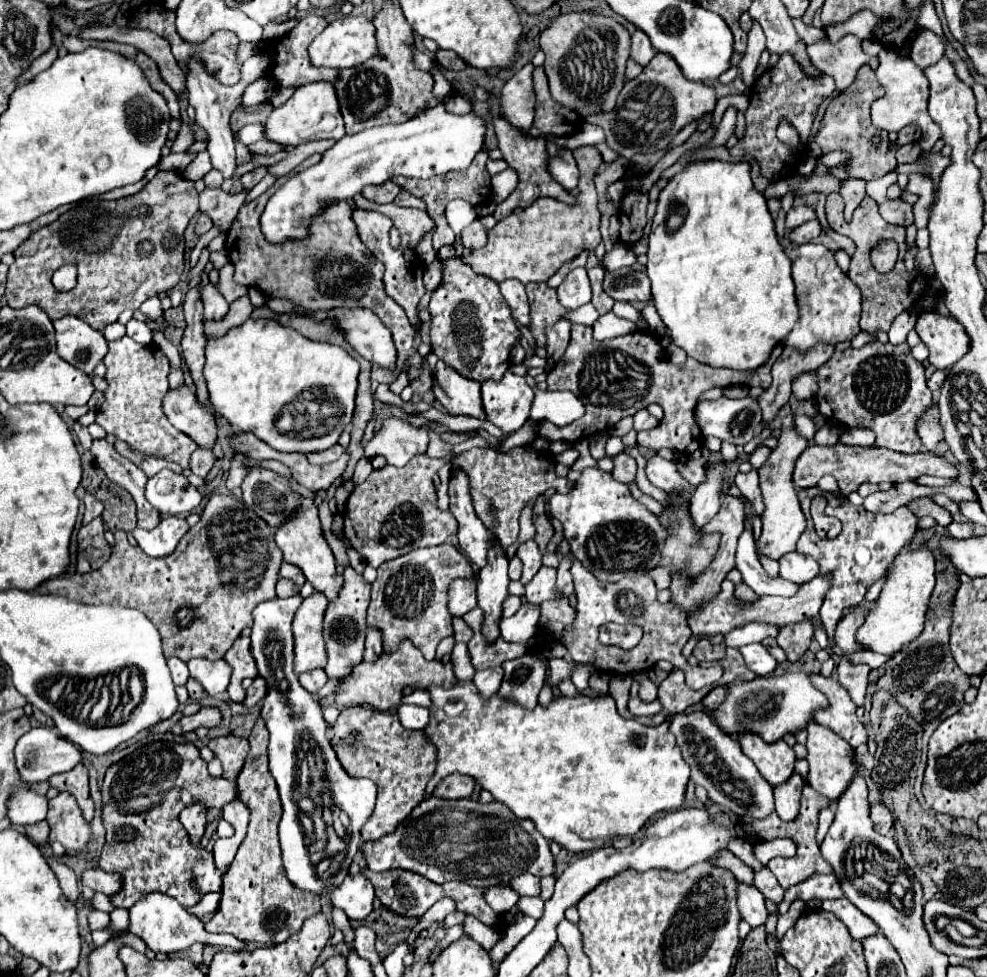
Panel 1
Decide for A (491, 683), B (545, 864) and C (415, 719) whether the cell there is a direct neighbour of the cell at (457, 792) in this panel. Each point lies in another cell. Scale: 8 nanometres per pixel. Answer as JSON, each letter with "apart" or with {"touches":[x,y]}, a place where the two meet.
{"A":"apart","B":{"touches":[450,799]},"C":"apart"}

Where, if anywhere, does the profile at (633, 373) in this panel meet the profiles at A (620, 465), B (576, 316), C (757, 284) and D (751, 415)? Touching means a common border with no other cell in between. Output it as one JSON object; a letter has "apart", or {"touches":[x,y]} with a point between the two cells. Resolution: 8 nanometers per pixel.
{"A":"apart","B":{"touches":[582,324]},"C":{"touches":[733,368]},"D":{"touches":[695,420]}}

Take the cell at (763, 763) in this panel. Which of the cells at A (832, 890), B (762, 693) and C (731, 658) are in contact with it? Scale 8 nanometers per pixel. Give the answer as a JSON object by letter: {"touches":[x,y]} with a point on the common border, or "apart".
{"A":"apart","B":{"touches":[759,736]},"C":"apart"}

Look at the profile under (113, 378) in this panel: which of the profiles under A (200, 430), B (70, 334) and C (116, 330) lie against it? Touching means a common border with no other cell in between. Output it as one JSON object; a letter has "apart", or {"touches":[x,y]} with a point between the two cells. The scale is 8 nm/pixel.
{"A":{"touches":[174,424]},"B":{"touches":[107,351]},"C":{"touches":[118,338]}}

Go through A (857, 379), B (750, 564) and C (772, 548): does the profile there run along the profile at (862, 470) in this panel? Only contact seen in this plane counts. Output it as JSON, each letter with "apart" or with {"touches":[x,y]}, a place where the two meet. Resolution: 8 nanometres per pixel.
{"A":{"touches":[896,450]},"B":"apart","C":{"touches":[794,468]}}

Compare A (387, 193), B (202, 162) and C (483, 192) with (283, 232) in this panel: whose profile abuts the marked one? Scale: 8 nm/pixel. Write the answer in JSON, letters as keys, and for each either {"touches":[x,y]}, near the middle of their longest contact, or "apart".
{"A":{"touches":[375,184]},"B":"apart","C":{"touches":[438,175]}}

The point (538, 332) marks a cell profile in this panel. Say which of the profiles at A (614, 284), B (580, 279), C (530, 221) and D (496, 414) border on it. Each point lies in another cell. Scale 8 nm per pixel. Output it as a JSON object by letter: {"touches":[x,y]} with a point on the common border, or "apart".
{"A":"apart","B":{"touches":[559,300]},"C":{"touches":[536,281]},"D":"apart"}

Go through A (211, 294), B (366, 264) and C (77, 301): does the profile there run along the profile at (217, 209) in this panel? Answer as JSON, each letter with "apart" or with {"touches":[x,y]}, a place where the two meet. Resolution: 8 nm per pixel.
{"A":"apart","B":{"touches":[234,218]},"C":{"touches":[198,202]}}

